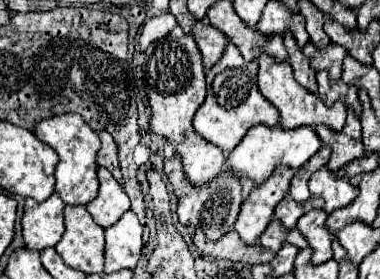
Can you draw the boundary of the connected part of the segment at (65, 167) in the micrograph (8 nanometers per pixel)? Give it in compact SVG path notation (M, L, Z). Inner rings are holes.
M57 115L51 119L45 119L37 125L35 135L39 141L53 147L59 155L59 163L55 169L55 191L63 199L65 205L87 205L97 197L99 181L97 181L97 151L101 149L99 135L93 133L93 129L83 121L83 117L71 115Z

